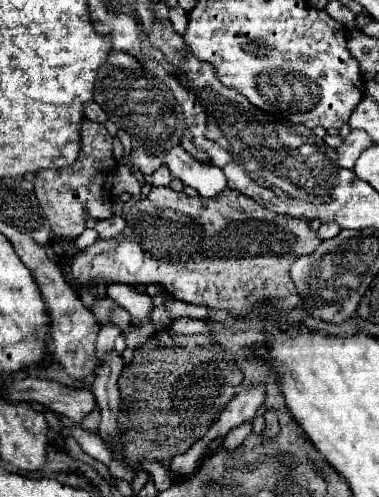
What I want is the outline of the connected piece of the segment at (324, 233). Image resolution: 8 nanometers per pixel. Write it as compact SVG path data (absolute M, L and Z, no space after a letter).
M325 222L325 224L321 224L321 228L317 230L319 240L329 240L329 238L335 238L339 232L341 232L341 226L339 226L339 224L333 224L333 222Z

